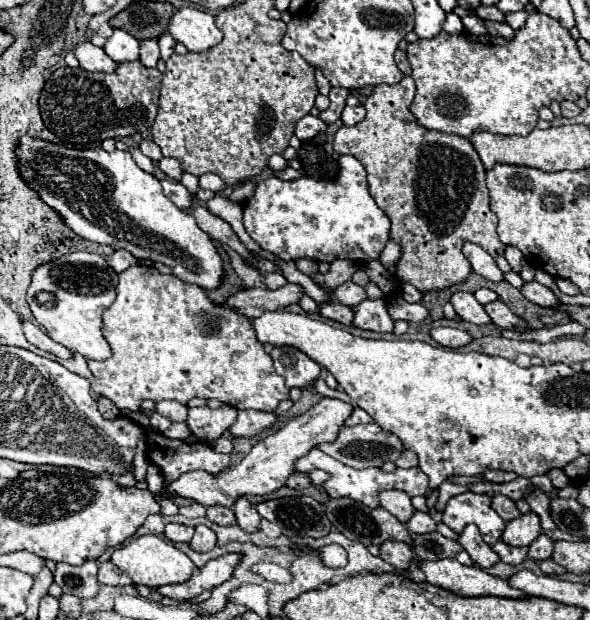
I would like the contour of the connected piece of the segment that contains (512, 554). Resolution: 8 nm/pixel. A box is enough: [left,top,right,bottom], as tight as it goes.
[492,539,528,565]

